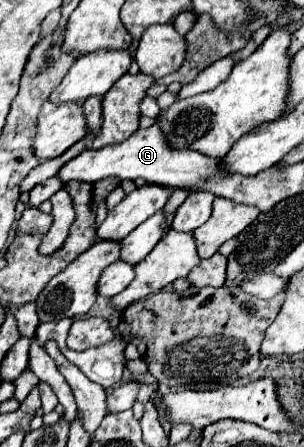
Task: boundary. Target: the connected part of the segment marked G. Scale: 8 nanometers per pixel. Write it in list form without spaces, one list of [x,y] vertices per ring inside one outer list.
[[[152,125],[150,129],[138,129],[130,139],[122,143],[112,143],[102,149],[84,149],[80,155],[70,159],[56,177],[62,183],[80,181],[80,183],[98,183],[102,179],[146,179],[148,183],[158,183],[162,187],[184,187],[192,181],[200,181],[208,171],[216,171],[216,163],[220,159],[208,159],[206,155],[200,155],[198,151],[176,151],[168,147],[162,131],[158,131],[158,125]]]

